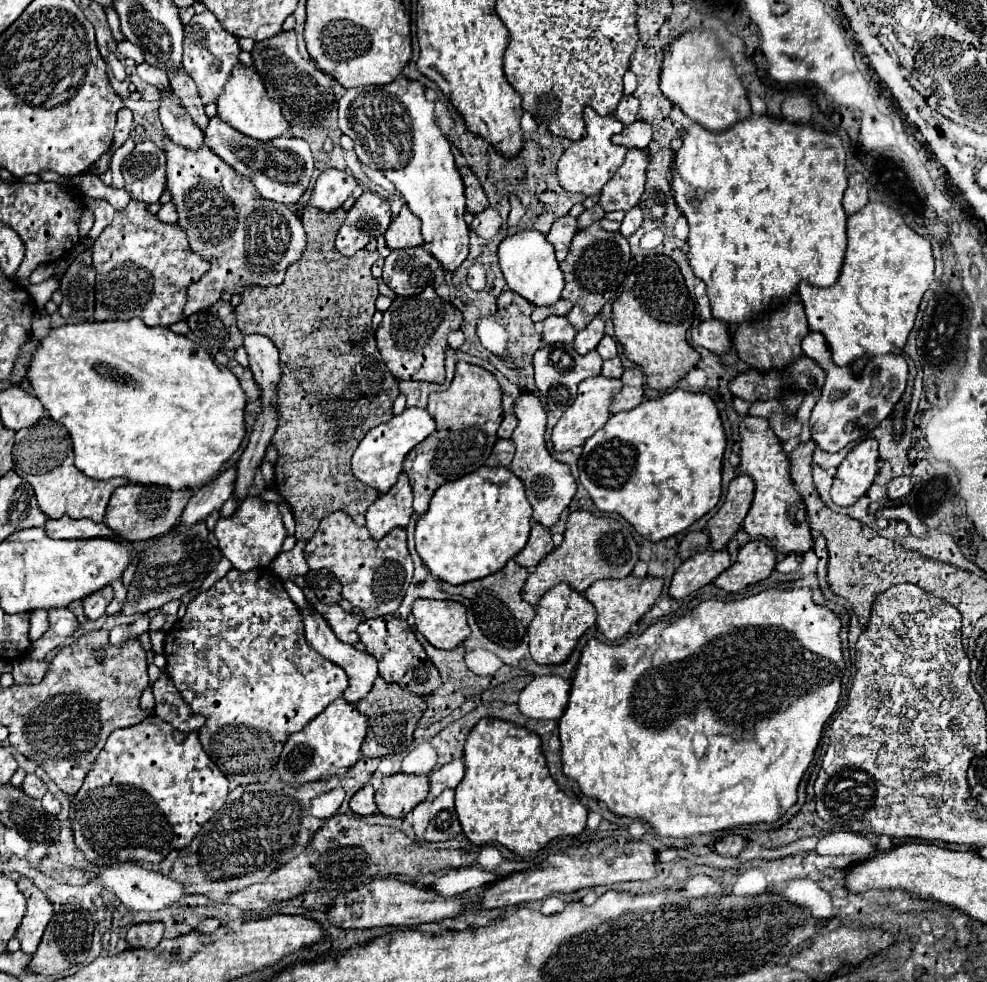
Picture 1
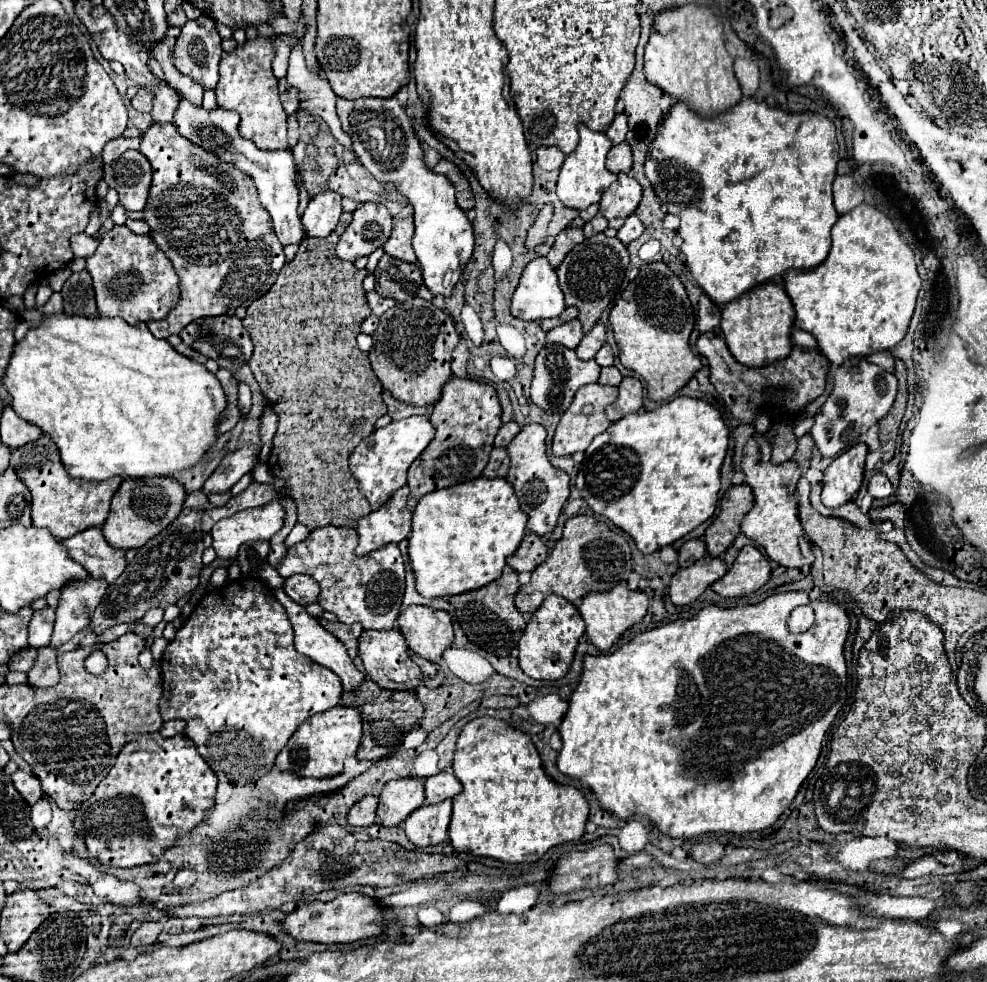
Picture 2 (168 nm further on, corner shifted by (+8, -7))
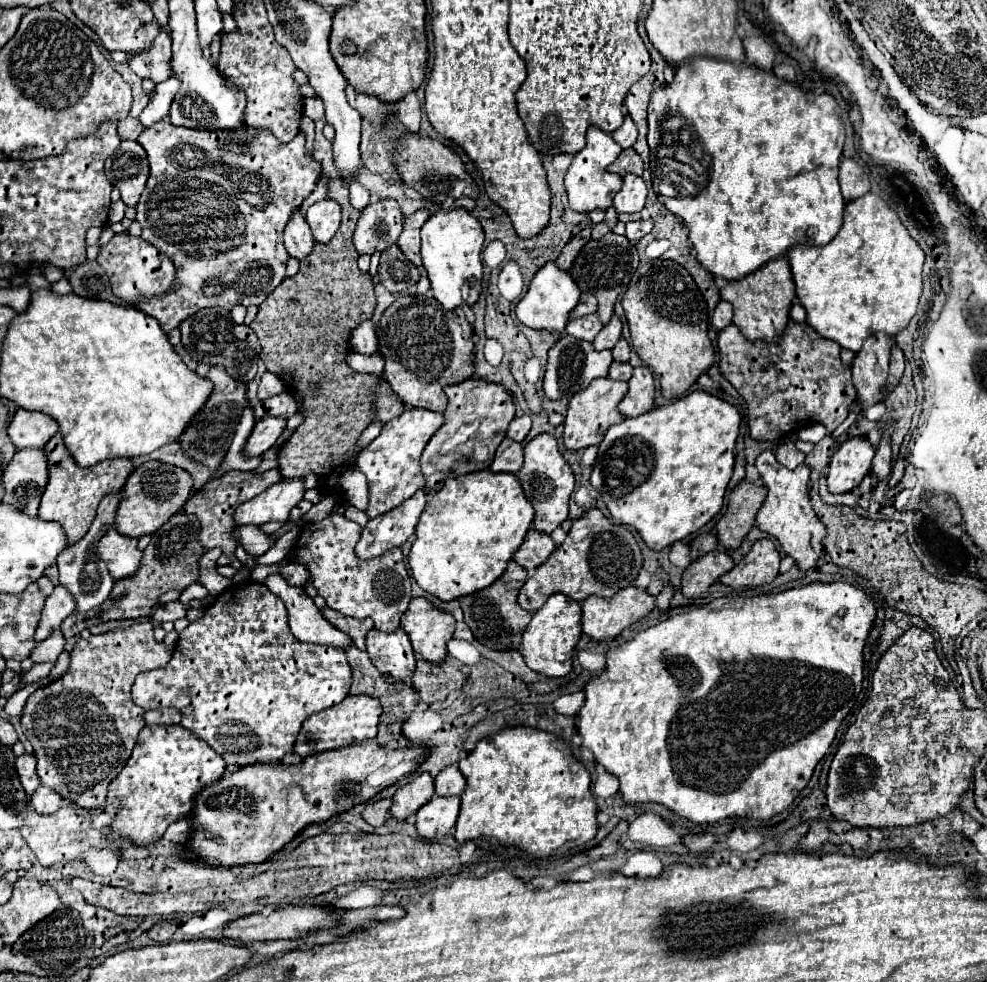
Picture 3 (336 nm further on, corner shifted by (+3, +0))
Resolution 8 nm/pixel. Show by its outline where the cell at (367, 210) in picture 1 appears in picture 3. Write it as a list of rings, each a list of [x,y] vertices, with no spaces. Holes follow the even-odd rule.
[[[379,199],[377,203],[369,203],[361,211],[361,217],[359,217],[355,233],[353,233],[353,245],[359,253],[373,255],[373,253],[383,251],[389,245],[393,245],[397,241],[401,229],[403,229],[403,213],[401,213],[397,201],[395,199]]]

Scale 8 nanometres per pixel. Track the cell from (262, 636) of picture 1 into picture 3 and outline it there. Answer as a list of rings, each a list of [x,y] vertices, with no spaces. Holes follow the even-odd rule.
[[[245,581],[231,583],[223,593],[205,607],[205,615],[185,631],[173,649],[171,661],[155,671],[141,673],[131,689],[133,701],[145,711],[159,707],[175,707],[183,715],[183,727],[201,737],[215,749],[227,765],[269,763],[279,765],[283,755],[293,749],[301,723],[339,701],[349,693],[351,667],[343,649],[301,643],[289,633],[285,603],[273,595],[263,583]]]

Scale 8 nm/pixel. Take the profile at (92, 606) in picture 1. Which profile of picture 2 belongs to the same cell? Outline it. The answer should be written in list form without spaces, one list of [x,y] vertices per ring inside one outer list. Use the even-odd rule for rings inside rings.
[[[88,576],[86,580],[70,580],[60,590],[62,594],[56,608],[56,624],[50,642],[52,648],[60,648],[74,634],[88,626],[88,620],[92,618],[92,612],[100,604],[106,586],[108,584],[104,580]]]

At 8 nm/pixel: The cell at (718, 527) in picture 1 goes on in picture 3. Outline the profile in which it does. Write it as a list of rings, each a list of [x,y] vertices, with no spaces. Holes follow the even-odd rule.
[[[741,481],[733,487],[727,503],[727,511],[717,521],[717,539],[725,549],[737,549],[743,537],[751,531],[757,509],[767,497],[765,485]]]

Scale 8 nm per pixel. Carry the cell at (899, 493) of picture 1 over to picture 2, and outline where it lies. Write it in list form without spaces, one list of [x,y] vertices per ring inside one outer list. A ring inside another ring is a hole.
[[[876,472],[874,476],[870,476],[868,480],[868,494],[874,498],[888,498],[892,494],[892,484],[886,478],[886,474]]]

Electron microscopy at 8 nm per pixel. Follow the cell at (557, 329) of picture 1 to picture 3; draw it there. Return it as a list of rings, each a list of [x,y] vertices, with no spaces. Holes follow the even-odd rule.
[[[589,315],[589,317],[579,317],[569,321],[569,325],[565,327],[567,335],[573,335],[577,339],[585,339],[585,341],[593,341],[595,335],[603,329],[603,323],[597,319],[597,315]]]

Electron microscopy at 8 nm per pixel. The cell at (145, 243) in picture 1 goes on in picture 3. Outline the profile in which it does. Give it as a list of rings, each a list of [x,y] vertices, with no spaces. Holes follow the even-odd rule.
[[[127,231],[115,233],[113,239],[105,247],[101,247],[97,263],[105,269],[113,295],[131,307],[137,307],[137,303],[143,299],[159,297],[173,289],[175,265],[171,263],[171,259],[149,245],[143,237],[133,237]]]

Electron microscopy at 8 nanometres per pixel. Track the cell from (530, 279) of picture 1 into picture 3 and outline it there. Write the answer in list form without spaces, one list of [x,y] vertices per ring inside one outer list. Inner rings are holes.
[[[545,263],[535,277],[529,283],[527,293],[523,295],[523,299],[515,305],[515,315],[517,319],[533,329],[549,329],[549,331],[563,331],[565,323],[569,321],[567,315],[569,311],[577,305],[579,301],[579,289],[573,283],[571,275],[563,269],[559,269],[555,263]]]

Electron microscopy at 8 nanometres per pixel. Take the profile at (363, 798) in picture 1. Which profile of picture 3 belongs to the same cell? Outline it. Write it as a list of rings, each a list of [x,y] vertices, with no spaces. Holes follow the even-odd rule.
[[[379,799],[379,801],[371,801],[367,803],[367,807],[363,809],[363,819],[369,825],[383,825],[385,819],[389,817],[389,807],[391,807],[391,799]]]

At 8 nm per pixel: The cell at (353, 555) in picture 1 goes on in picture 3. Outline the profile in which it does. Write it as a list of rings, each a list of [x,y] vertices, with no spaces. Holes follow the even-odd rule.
[[[333,511],[323,521],[309,523],[301,531],[291,559],[285,557],[275,565],[257,565],[251,571],[251,579],[263,583],[267,575],[279,573],[281,565],[287,565],[289,561],[301,563],[309,569],[317,593],[327,601],[331,609],[357,619],[371,617],[379,631],[391,633],[399,627],[399,619],[407,611],[411,601],[411,579],[403,563],[403,553],[397,547],[383,553],[381,557],[361,561],[355,555],[355,545],[359,541],[359,535],[361,535],[361,525]]]

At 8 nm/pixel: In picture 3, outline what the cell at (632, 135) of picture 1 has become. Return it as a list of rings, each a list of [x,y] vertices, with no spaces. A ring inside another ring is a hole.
[[[625,149],[621,153],[621,157],[617,157],[617,161],[613,165],[607,167],[609,171],[617,173],[617,175],[625,175],[625,173],[635,173],[641,175],[643,173],[643,161],[641,157],[635,153],[635,149]]]

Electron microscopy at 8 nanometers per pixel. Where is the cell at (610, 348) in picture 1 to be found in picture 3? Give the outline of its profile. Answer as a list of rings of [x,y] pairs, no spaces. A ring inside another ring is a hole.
[[[625,339],[617,341],[617,345],[613,347],[613,361],[629,361],[629,353],[631,353],[631,347]]]

